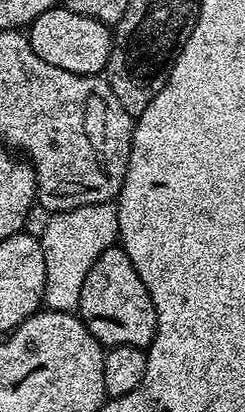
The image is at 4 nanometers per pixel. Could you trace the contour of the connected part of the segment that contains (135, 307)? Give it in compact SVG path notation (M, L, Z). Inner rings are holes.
M117 244L106 248L106 252L102 252L102 256L98 256L98 260L94 260L94 268L90 268L90 272L86 275L86 280L82 283L82 296L80 297L80 309L78 311L79 321L84 323L84 328L100 341L101 346L111 348L114 346L138 346L147 348L151 346L154 336L156 335L156 309L154 308L154 300L150 296L150 292L146 292L146 284L142 284L142 276L138 276L138 272L134 272L134 264L130 264L130 256L126 256L124 247Z

